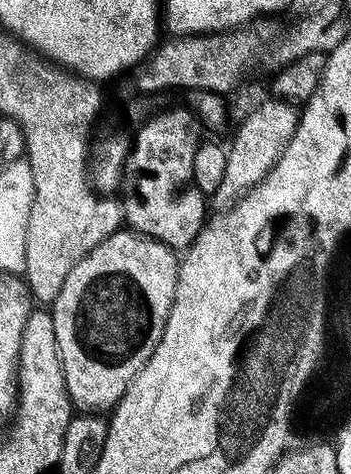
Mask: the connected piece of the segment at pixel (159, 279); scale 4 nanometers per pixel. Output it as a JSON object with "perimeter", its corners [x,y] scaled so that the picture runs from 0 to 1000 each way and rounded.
{"perimeter":[[[350,479],[262,521],[262,530],[194,572],[171,622],[148,637],[148,658],[188,831],[214,865],[274,873],[322,865],[365,808],[405,785],[410,766],[422,766],[433,741],[444,741],[444,724],[456,724],[467,707],[467,681],[479,681],[479,656],[490,656],[490,631],[501,622],[510,557],[513,542],[499,527]]]}

